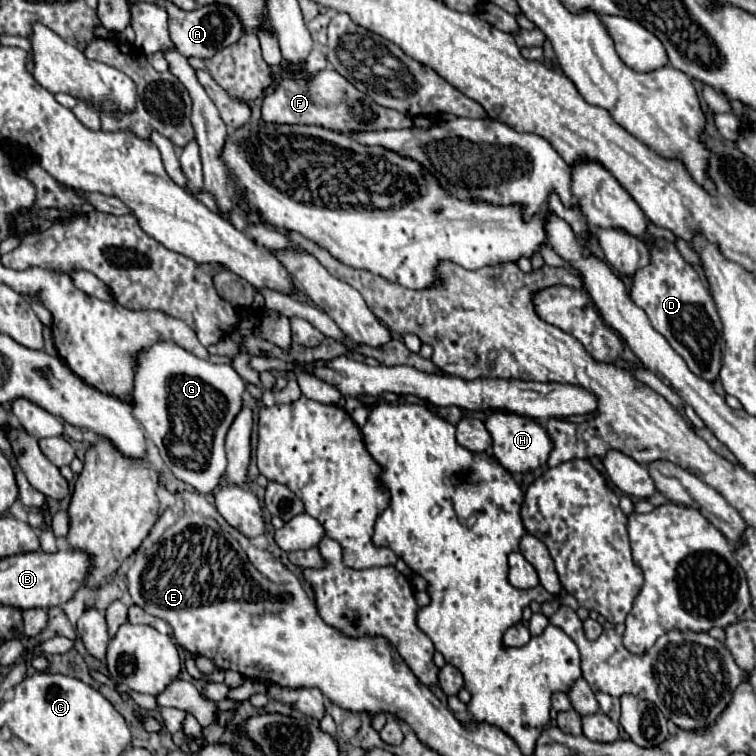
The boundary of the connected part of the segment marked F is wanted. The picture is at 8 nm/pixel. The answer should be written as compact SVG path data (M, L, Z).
M321 70L309 82L295 82L283 78L263 100L263 120L273 124L317 124L335 132L365 132L365 130L391 130L411 128L409 116L379 106L367 94L361 94L349 80L335 70Z

